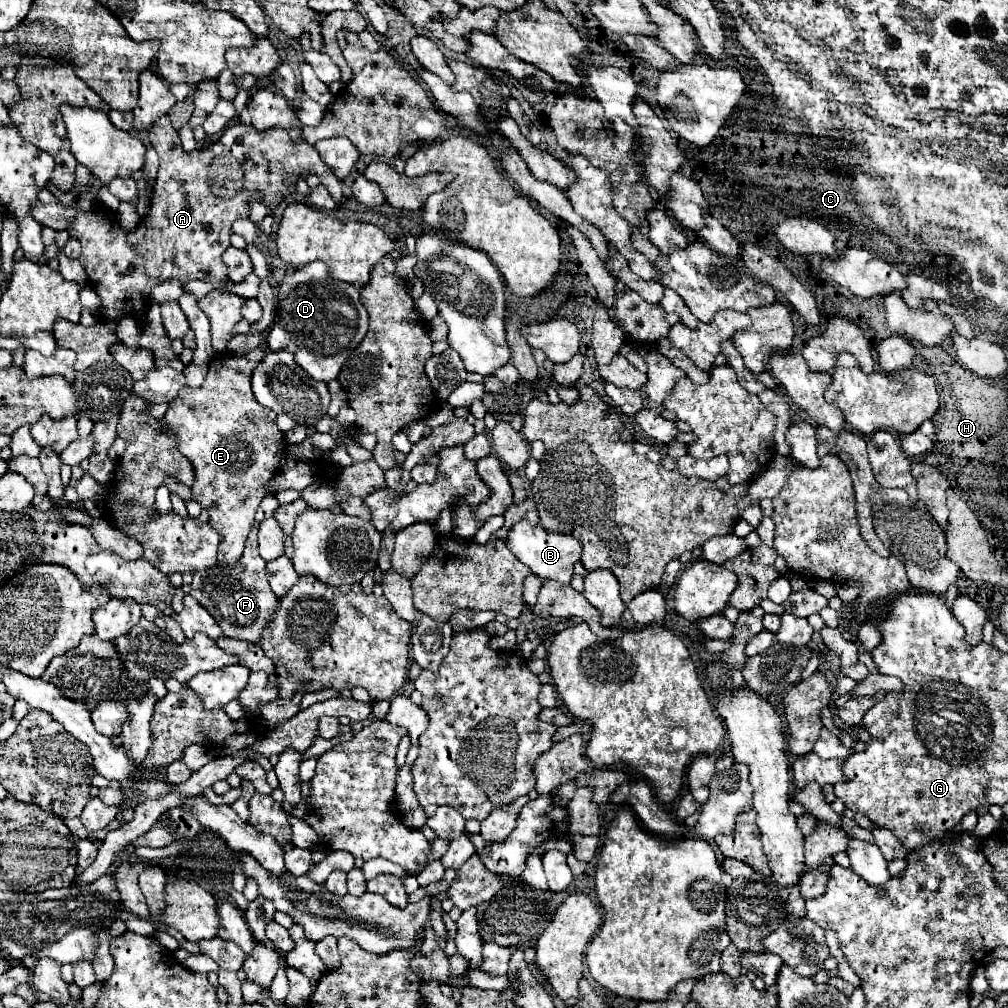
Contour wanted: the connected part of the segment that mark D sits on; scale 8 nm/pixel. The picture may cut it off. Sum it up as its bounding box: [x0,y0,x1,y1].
[267,262,369,382]

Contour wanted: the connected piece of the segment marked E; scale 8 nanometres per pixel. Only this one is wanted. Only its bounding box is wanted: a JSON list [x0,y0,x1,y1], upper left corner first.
[161,348,284,564]

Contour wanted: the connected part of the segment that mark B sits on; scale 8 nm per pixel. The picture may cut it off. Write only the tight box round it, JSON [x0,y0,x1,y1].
[505,518,581,584]

